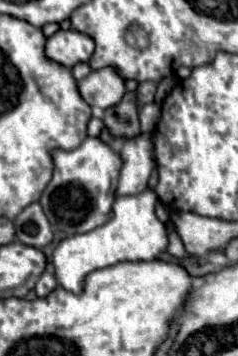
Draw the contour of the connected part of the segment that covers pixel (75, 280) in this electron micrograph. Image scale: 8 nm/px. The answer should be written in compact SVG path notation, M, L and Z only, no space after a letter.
M145 189L139 195L131 197L117 197L113 207L113 217L87 233L71 235L63 239L53 253L55 277L59 269L59 285L71 293L81 293L85 285L85 277L91 271L105 269L123 261L151 261L157 259L169 245L165 225L155 215L157 195L153 189Z

